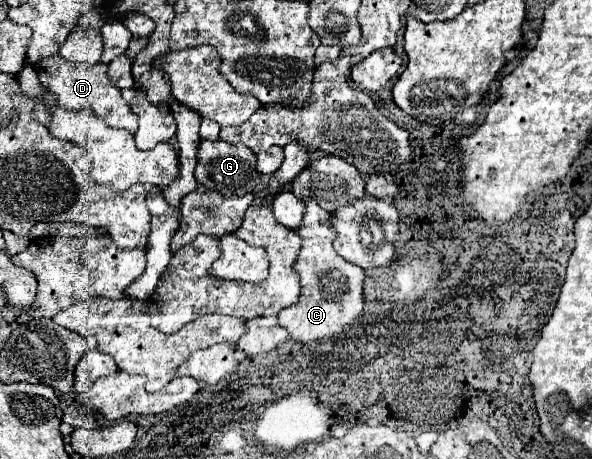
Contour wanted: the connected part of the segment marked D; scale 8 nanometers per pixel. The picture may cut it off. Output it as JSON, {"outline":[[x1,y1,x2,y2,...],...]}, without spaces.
{"outline":[[54,54,50,58,44,58,40,60,34,70,38,72,38,78,40,78,40,84,44,88,48,88,54,96,56,96,56,102,70,110,70,112,90,112,90,114,96,114,98,118,102,118,108,126,112,128,124,128,128,132,136,132,138,128,138,120,136,120,136,114,128,108,128,104,124,102,122,94,120,94,120,88,116,88,108,76,106,76,106,66,104,62,98,62,98,64,76,64,76,62,68,62,64,60,60,54]]}

